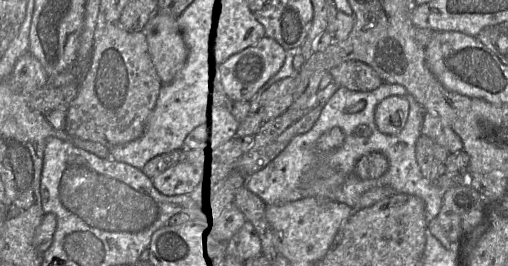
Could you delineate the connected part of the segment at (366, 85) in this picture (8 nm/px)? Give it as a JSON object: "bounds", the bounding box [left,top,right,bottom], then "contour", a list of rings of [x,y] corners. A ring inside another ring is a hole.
{"bounds":[330,60,383,92],"contour":[[[348,60],[330,70],[333,82],[353,91],[368,92],[377,89],[383,80],[368,64]]]}

